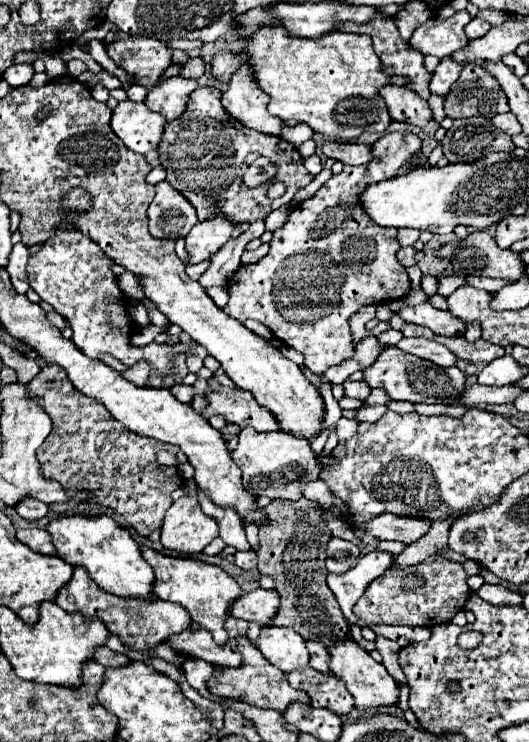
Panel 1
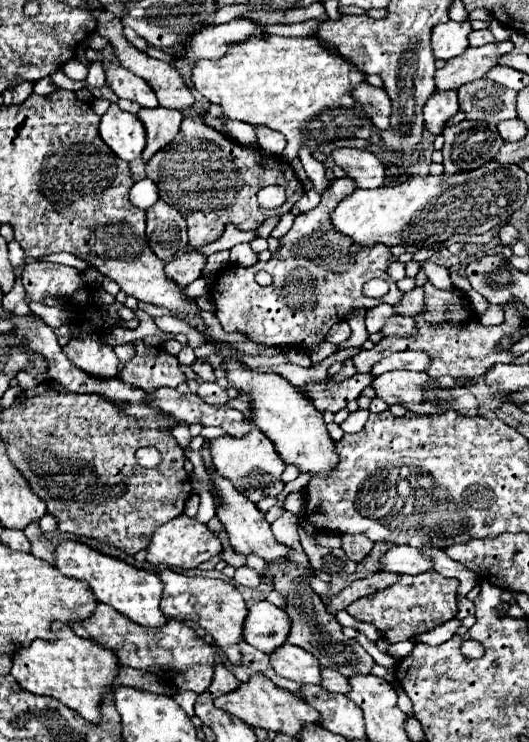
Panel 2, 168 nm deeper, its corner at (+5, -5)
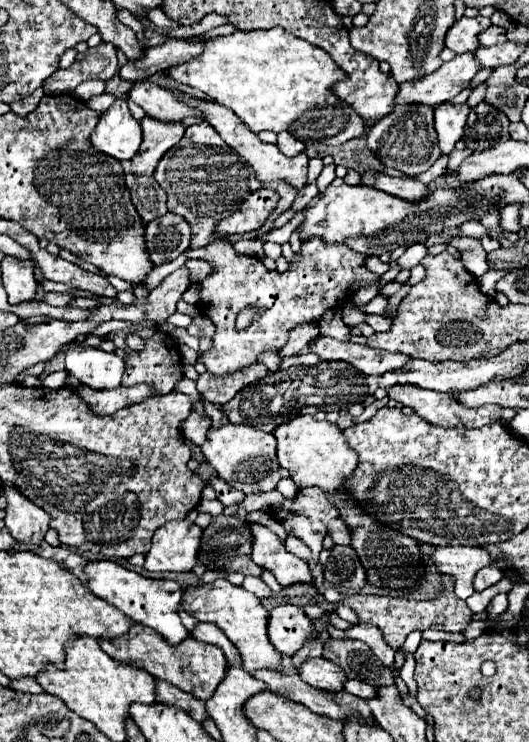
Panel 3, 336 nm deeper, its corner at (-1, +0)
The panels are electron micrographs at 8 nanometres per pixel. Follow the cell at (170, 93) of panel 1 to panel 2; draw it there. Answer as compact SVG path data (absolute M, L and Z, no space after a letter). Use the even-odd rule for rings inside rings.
M142 107L138 111L138 119L144 123L146 127L146 149L142 159L148 161L156 151L160 151L162 147L166 147L178 133L178 127L182 123L182 111L178 109L166 109L166 107L154 107L154 109L146 109Z

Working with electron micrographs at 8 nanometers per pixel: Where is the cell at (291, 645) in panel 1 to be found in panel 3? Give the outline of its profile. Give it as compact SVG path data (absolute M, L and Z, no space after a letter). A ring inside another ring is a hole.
M310 658L304 662L300 670L300 678L310 684L312 688L324 690L324 692L342 692L344 682L348 680L344 670L334 666L326 658Z

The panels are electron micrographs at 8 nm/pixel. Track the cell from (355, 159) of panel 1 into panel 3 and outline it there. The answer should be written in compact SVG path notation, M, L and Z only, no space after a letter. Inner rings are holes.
M368 170L366 174L362 174L362 184L382 190L386 194L394 194L396 198L402 198L408 202L420 202L430 194L428 188L414 178L392 178L374 170Z

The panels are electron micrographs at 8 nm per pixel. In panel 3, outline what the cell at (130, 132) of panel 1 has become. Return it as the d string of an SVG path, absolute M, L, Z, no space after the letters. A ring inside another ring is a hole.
M118 98L106 112L100 114L98 126L90 134L94 150L116 160L130 160L142 142L140 122L130 114L126 100Z

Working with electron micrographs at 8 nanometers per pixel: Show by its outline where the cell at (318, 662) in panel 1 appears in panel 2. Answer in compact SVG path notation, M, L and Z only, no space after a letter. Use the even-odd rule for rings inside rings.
M324 667L320 675L322 675L320 685L322 685L326 691L338 691L338 693L348 691L348 681L346 681L344 675L340 675L340 671L334 671L334 669Z

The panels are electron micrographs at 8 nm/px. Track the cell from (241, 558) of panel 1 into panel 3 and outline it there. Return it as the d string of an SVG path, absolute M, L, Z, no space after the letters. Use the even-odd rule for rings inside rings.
M246 576L244 578L244 584L242 584L244 590L256 594L258 598L272 598L272 590L264 584L262 578L254 578L254 576Z

